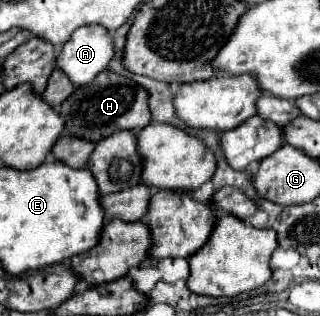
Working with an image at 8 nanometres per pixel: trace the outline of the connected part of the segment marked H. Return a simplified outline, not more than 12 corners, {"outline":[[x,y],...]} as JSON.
{"outline":[[105,69],[61,105],[65,129],[101,141],[151,123],[149,91]]}

